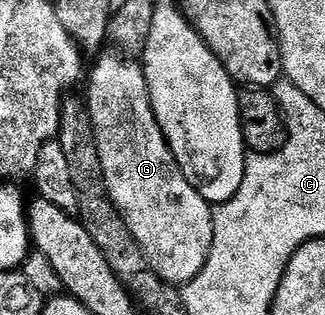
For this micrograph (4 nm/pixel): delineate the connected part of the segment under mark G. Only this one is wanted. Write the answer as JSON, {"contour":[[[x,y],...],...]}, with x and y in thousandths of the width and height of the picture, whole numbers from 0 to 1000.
{"contour":[[[382,175],[326,178],[305,184],[295,200],[305,203],[286,213],[283,235],[280,219],[268,235],[271,302],[265,298],[277,378],[286,381],[289,422],[298,429],[302,495],[314,543],[323,546],[326,594],[388,721],[400,721],[412,759],[437,784],[455,844],[505,895],[545,911],[572,908],[606,879],[646,810],[658,759],[655,654],[622,632],[622,619],[597,606],[585,568],[560,556],[560,530],[548,530],[548,505],[535,505],[517,444],[498,429],[498,403],[486,403],[440,216]]]}

